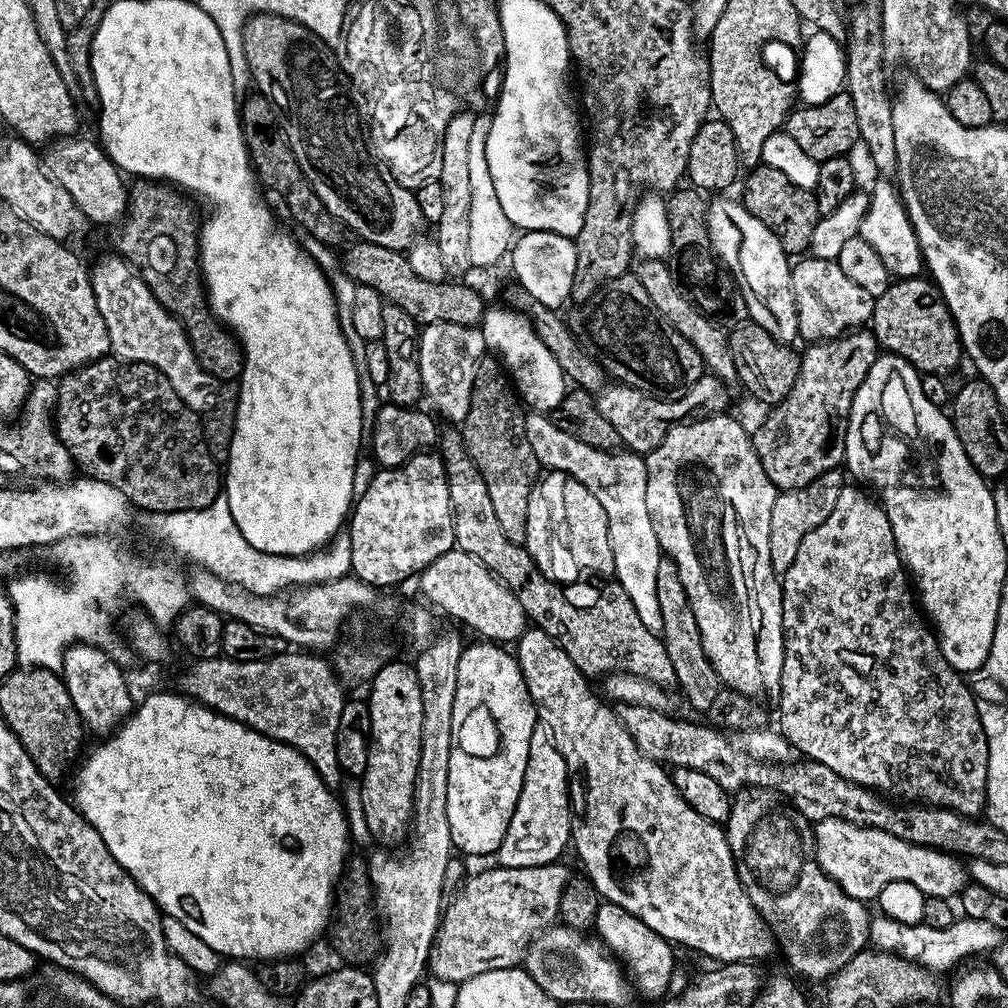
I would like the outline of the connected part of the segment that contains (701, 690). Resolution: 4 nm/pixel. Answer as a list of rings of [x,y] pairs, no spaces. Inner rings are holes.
[[[662,558],[658,562],[658,575],[654,583],[659,609],[662,612],[662,639],[666,654],[670,654],[670,662],[674,662],[676,684],[684,691],[685,698],[696,711],[707,714],[722,685],[702,646],[698,622],[688,601],[686,586],[682,586],[682,578],[678,575],[678,566],[672,560]]]

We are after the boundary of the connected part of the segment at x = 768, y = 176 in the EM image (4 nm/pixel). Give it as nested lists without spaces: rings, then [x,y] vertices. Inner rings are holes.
[[[763,162],[756,165],[743,177],[744,196],[742,203],[758,222],[770,226],[770,230],[782,242],[785,252],[789,254],[804,254],[811,249],[814,226],[818,219],[816,197],[811,191],[802,186],[794,186],[786,174],[766,166]]]

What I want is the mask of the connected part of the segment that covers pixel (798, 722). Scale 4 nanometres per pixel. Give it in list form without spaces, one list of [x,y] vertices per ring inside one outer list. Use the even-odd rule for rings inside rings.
[[[844,486],[840,490],[834,510],[827,515],[820,526],[815,526],[814,530],[806,534],[793,564],[782,573],[784,661],[778,693],[779,731],[789,740],[797,753],[802,752],[803,757],[815,760],[816,763],[834,770],[834,774],[860,784],[863,788],[873,789],[892,798],[901,796],[901,801],[904,802],[930,804],[933,808],[949,808],[963,816],[979,817],[985,811],[988,802],[986,798],[988,739],[976,709],[976,698],[972,695],[969,681],[961,673],[954,671],[950,662],[946,662],[937,633],[930,627],[929,621],[925,619],[918,607],[909,573],[905,569],[904,561],[900,559],[900,551],[894,542],[894,530],[890,526],[890,518],[884,513],[883,507],[863,487],[855,487]]]

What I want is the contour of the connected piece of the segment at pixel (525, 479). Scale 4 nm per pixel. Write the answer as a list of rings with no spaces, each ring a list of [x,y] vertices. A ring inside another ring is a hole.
[[[485,354],[476,364],[470,410],[462,421],[464,445],[486,482],[498,526],[510,542],[523,544],[526,538],[526,514],[530,506],[530,490],[541,475],[542,466],[526,438],[525,409],[503,363],[495,355]]]

